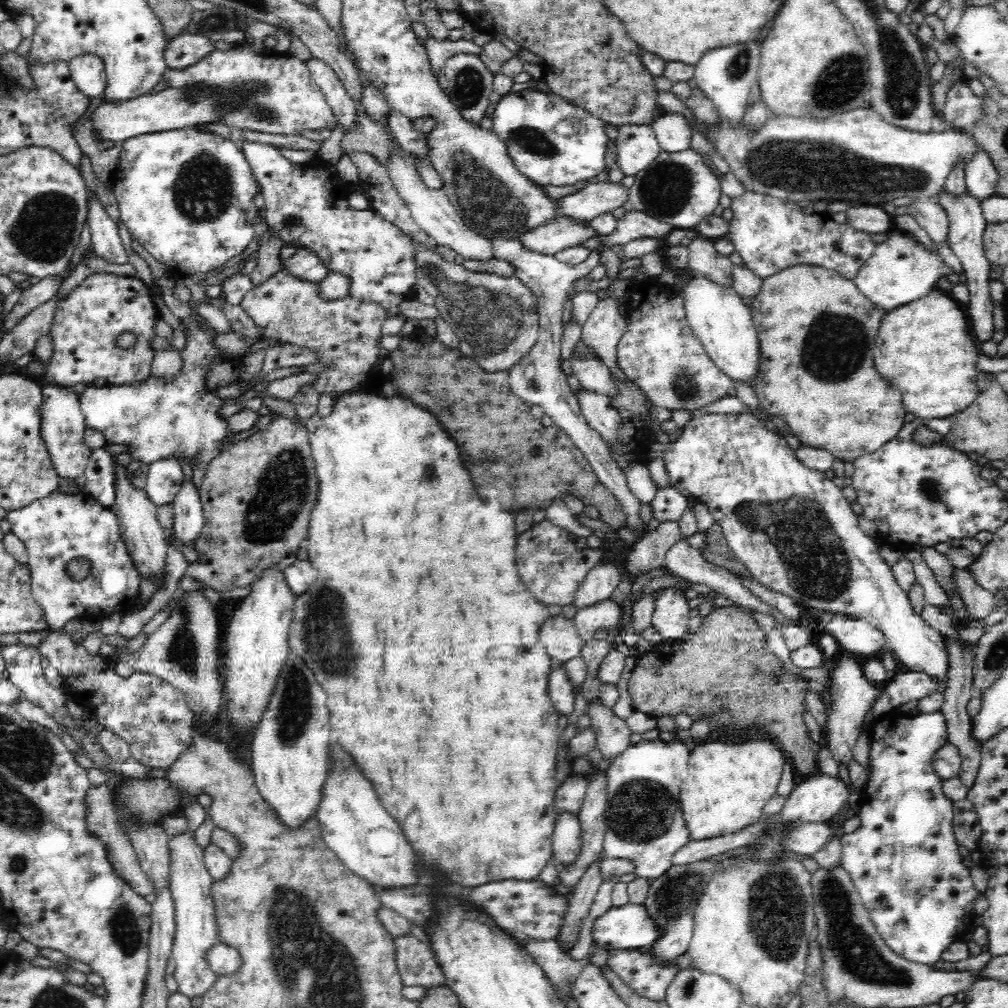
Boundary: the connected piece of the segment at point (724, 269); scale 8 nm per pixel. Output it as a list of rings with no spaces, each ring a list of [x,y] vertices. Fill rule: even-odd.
[[[697,236],[689,240],[689,261],[687,267],[694,274],[720,283],[720,286],[733,286],[733,263],[726,255],[720,254],[715,241]]]

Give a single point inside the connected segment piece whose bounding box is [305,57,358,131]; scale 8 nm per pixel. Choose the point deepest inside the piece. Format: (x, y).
(343, 105)

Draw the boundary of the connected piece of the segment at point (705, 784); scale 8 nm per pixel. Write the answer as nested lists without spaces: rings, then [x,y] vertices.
[[[746,738],[744,744],[720,742],[700,744],[691,750],[679,795],[689,840],[702,842],[736,834],[764,818],[763,809],[776,793],[785,766],[783,751],[771,738]]]

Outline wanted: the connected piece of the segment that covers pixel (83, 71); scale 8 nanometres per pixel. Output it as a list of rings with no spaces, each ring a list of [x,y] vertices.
[[[77,55],[68,62],[69,74],[80,93],[88,97],[102,97],[107,87],[107,74],[99,55]]]

